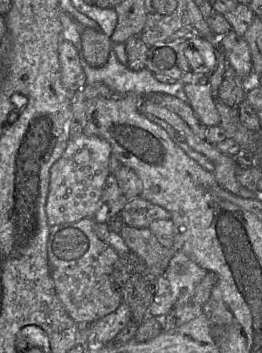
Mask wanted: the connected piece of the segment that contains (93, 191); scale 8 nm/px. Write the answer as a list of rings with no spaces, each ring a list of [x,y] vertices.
[[[80,133],[69,138],[62,155],[50,169],[45,211],[49,227],[93,217],[109,175],[110,144],[99,137]]]

